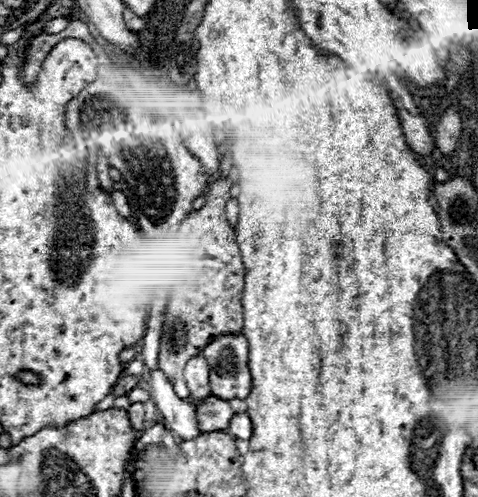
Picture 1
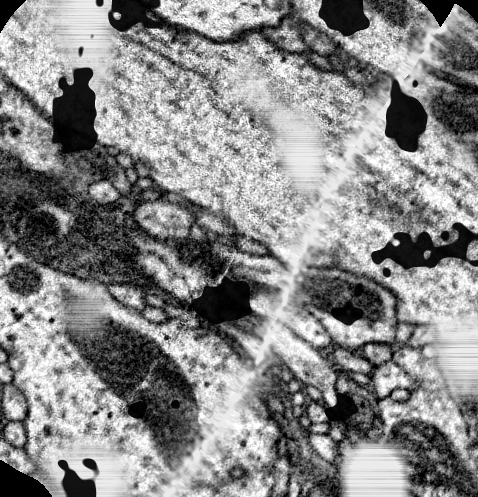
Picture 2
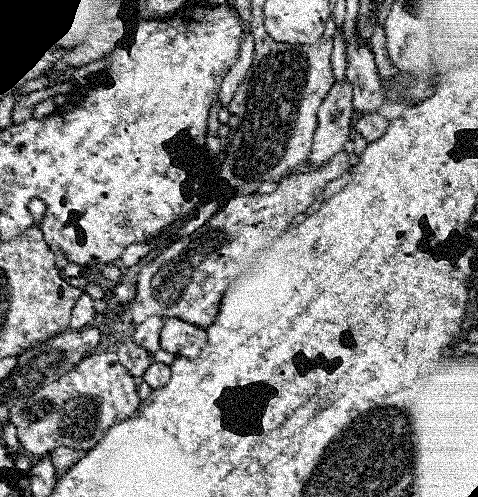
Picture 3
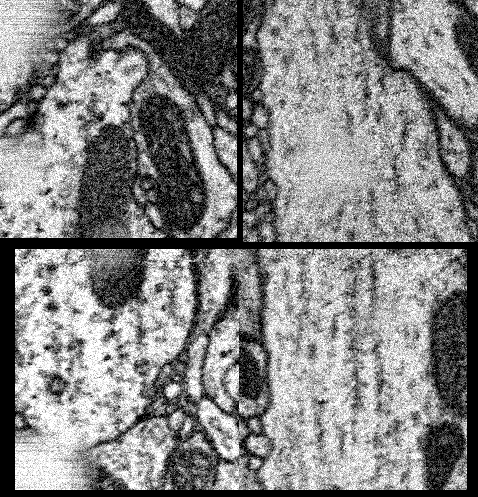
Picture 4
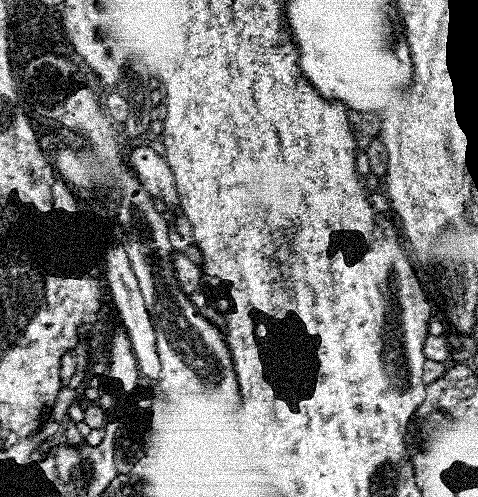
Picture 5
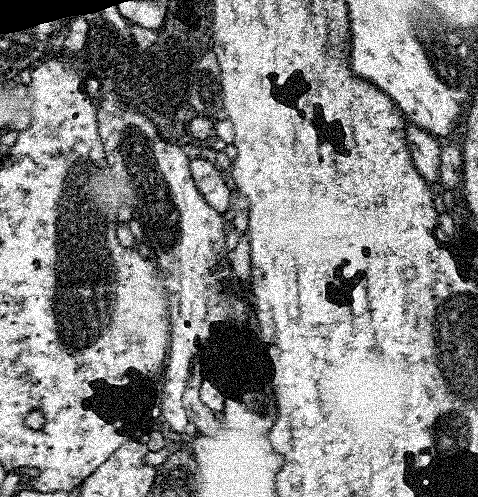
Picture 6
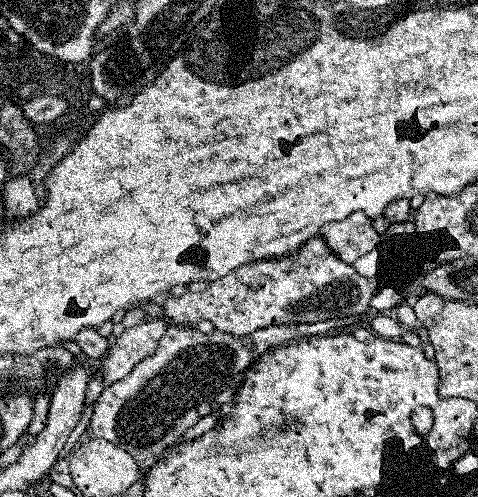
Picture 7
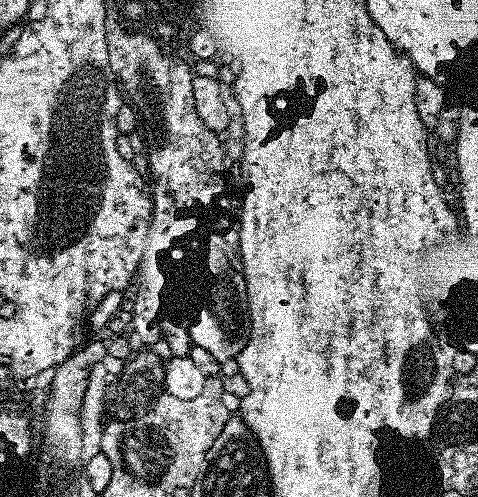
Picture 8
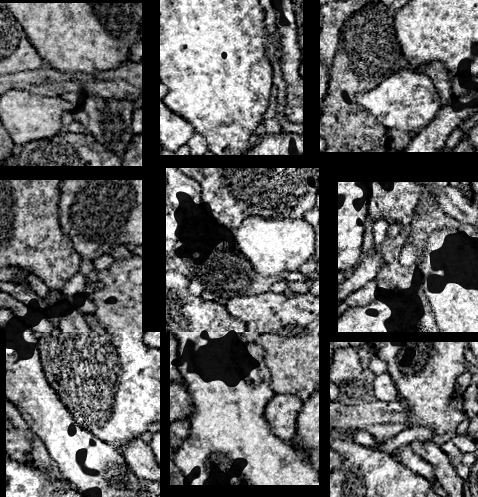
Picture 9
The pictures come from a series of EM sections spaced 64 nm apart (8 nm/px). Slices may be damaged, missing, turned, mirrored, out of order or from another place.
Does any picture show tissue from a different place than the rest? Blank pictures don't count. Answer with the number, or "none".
9

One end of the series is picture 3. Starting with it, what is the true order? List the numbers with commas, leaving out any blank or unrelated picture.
3, 7, 1, 4, 6, 8, 2, 5

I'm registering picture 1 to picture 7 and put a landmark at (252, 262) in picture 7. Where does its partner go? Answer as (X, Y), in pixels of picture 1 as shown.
(238, 268)

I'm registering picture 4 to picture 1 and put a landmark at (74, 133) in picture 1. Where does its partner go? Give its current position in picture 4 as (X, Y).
(129, 129)

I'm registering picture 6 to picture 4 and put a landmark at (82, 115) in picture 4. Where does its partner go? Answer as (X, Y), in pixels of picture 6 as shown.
(54, 149)

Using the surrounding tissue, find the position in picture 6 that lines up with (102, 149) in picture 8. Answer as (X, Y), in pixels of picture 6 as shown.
(109, 249)

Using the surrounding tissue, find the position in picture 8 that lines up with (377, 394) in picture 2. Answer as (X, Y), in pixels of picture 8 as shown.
(166, 386)

